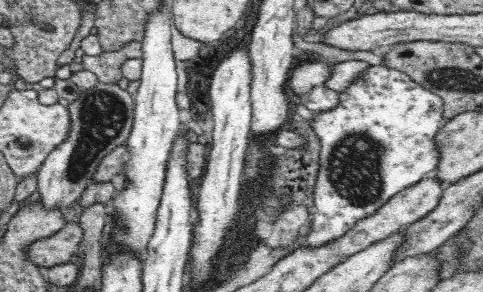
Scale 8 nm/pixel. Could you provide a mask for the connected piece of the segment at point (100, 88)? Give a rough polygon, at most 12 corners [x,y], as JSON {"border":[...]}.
{"border":[[98,81],[66,106],[70,130],[37,170],[46,208],[70,206],[126,145],[133,95]]}

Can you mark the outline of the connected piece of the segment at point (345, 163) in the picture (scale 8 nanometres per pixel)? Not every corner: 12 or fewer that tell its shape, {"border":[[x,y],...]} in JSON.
{"border":[[368,65],[320,139],[306,249],[441,161],[444,99]]}

